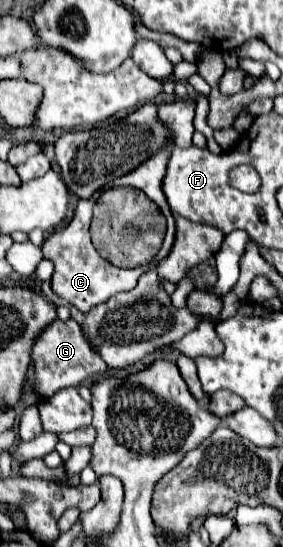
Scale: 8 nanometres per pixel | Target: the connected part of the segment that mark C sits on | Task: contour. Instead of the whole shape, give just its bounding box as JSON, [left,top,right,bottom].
[43,193,145,313]

